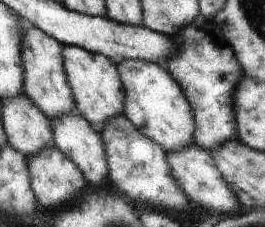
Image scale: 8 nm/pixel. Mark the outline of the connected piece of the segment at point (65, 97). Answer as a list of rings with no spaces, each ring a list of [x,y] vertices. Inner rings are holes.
[[[23,20],[25,28],[23,37],[23,58],[26,67],[26,94],[29,95],[41,110],[52,119],[56,119],[77,109],[75,91],[70,83],[66,69],[64,50],[66,45],[46,30]]]

